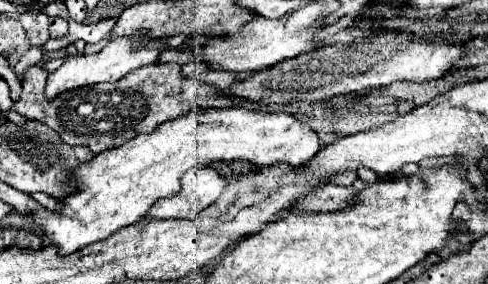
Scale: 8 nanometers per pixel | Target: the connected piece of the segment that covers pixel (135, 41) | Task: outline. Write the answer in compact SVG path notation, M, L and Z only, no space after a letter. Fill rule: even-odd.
M145 29L137 31L131 37L111 37L109 43L95 55L79 55L79 57L69 57L57 71L49 73L49 81L47 81L47 91L45 95L49 99L53 99L57 93L63 93L67 89L77 89L77 87L85 87L85 85L95 85L95 83L105 83L105 81L119 81L121 77L125 77L127 73L131 73L133 69L145 67L145 65L153 65L159 61L159 55L163 51L167 51L169 47L165 45L167 37L163 39L155 39L151 37ZM159 41L159 47L149 47L149 43Z

